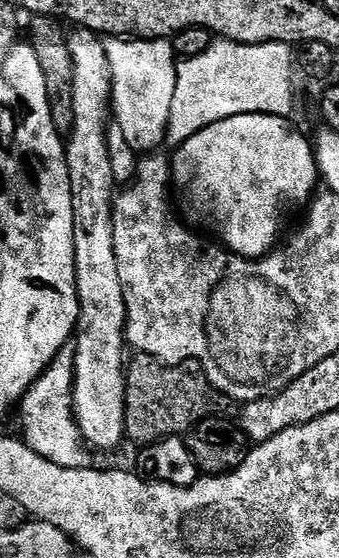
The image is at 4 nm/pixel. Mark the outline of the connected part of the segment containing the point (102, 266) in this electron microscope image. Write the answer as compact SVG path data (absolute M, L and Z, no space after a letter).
M78 29L69 36L74 88L72 89L72 129L65 140L68 177L72 185L72 213L74 214L74 268L76 289L80 301L74 358L74 420L83 440L95 452L114 451L126 439L126 302L120 285L120 269L116 265L114 248L114 200L116 184L108 157L106 128L112 115L112 73L108 65L105 42L95 32Z

